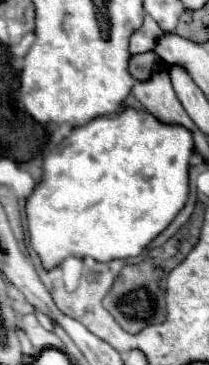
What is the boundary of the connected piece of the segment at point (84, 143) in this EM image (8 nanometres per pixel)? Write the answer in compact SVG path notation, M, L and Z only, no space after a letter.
M125 109L123 113L115 115L115 117L95 117L93 121L89 121L87 125L79 127L79 129L71 129L71 133L55 147L51 149L41 165L41 181L35 185L33 193L27 197L25 203L25 215L27 215L27 231L29 231L29 247L39 255L41 265L45 271L59 267L67 257L91 257L95 261L107 263L113 259L127 259L127 257L137 257L139 253L143 253L143 249L175 219L175 215L183 209L187 195L189 195L189 159L193 155L191 149L191 133L187 133L187 129L175 129L175 125L159 125L159 121L155 121L155 117L151 117L151 113L147 111L137 111L137 109Z

